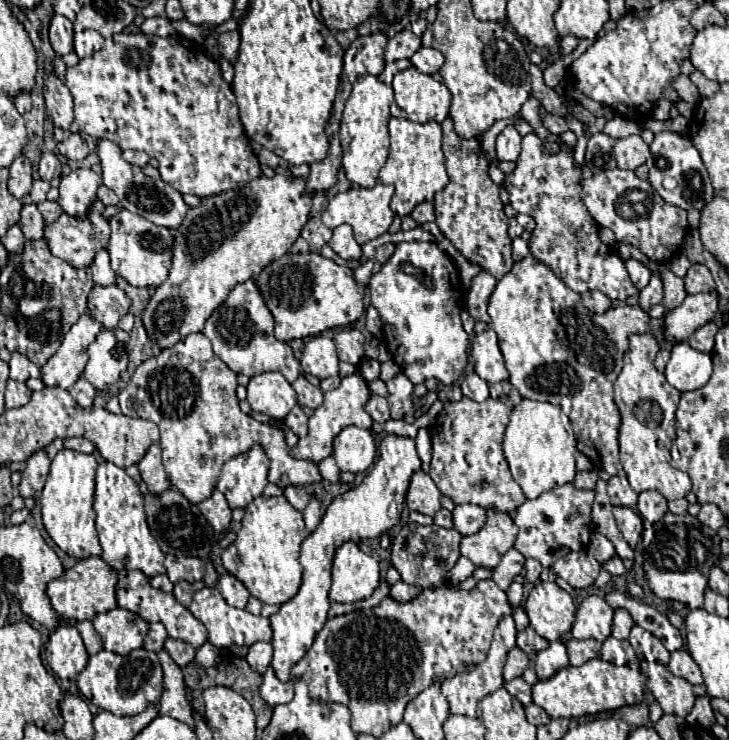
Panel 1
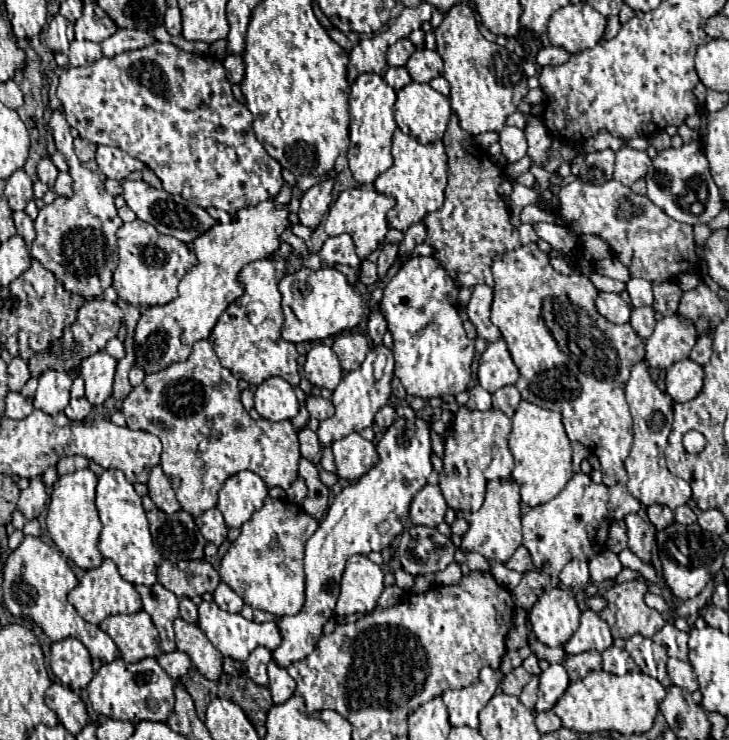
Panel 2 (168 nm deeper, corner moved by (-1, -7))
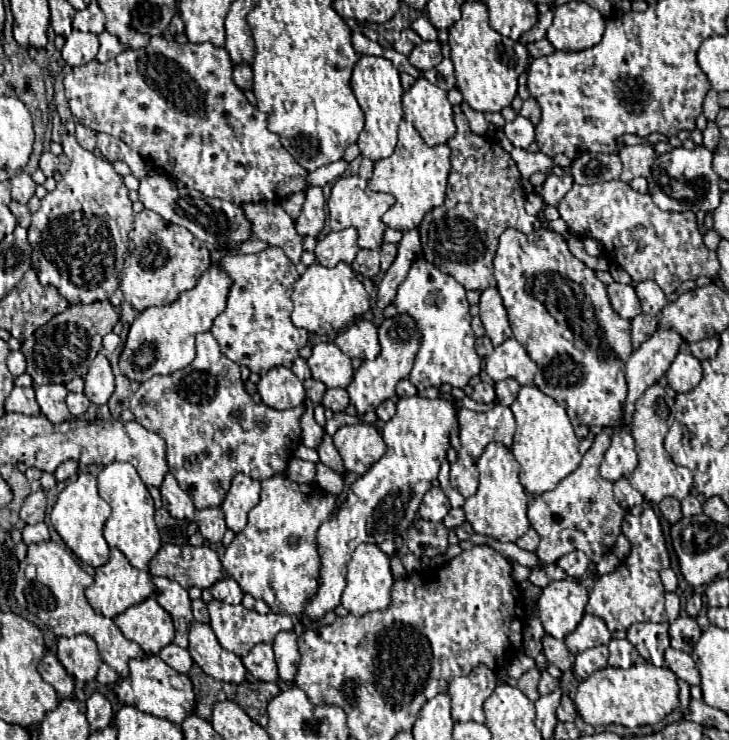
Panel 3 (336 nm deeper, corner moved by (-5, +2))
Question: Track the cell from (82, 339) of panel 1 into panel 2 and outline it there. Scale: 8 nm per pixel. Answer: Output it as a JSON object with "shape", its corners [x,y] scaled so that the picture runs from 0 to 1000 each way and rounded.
{"shape":[[[64,501],[53,509],[53,523],[45,536],[48,553],[56,553],[64,561],[84,558],[95,545],[95,526],[103,504]]]}

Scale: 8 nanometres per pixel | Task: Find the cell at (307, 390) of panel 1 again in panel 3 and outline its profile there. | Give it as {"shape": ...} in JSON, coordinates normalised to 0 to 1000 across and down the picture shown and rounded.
{"shape":[[[451,524],[440,541],[440,549],[457,557],[471,557],[479,549],[479,535],[473,524]]]}

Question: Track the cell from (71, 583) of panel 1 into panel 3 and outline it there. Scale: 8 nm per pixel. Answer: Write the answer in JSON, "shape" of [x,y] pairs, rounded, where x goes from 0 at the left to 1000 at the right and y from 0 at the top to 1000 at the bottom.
{"shape":[[[152,741],[152,749],[150,749],[150,759],[136,765],[130,770],[130,786],[128,792],[119,795],[117,805],[125,816],[125,822],[139,830],[139,832],[160,832],[166,827],[171,827],[174,822],[202,811],[204,805],[210,803],[210,789],[207,789],[207,776],[204,773],[196,773],[196,770],[185,770],[174,754],[160,743],[160,741]]]}

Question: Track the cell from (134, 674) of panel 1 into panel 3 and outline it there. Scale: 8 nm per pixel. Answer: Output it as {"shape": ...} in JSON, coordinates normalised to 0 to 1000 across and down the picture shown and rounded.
{"shape":[[[204,884],[199,889],[182,889],[177,895],[177,911],[163,914],[160,922],[150,924],[150,932],[160,941],[163,949],[191,957],[193,962],[210,965],[215,970],[235,973],[240,978],[248,978],[257,965],[265,962],[267,938],[262,919],[252,911],[240,908],[235,900],[229,900],[215,884]]]}

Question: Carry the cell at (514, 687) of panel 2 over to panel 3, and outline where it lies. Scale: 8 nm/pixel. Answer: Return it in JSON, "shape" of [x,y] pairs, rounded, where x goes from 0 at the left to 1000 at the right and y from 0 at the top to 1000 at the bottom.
{"shape":[[[731,903],[731,905],[723,905],[712,919],[709,919],[709,930],[726,943],[726,946],[737,946],[739,943],[739,935],[737,935],[737,922],[739,922],[739,905]]]}

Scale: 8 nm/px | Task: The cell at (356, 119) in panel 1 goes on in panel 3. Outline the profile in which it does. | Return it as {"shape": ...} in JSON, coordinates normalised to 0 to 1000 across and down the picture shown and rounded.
{"shape":[[[495,76],[484,92],[481,119],[484,119],[484,127],[501,154],[501,173],[490,189],[495,211],[501,211],[512,219],[534,214],[545,195],[545,170],[553,162],[553,149],[550,149],[553,119],[547,111],[547,97],[528,78]]]}

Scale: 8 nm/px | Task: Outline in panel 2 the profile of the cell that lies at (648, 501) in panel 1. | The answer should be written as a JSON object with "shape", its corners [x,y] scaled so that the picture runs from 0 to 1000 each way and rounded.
{"shape":[[[893,682],[888,685],[888,696],[890,696],[890,704],[898,709],[901,718],[918,712],[923,707],[923,691],[912,682]]]}

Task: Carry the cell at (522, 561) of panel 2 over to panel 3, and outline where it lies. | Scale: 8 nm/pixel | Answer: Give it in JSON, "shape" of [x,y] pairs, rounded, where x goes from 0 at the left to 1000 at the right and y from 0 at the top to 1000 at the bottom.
{"shape":[[[726,714],[726,716],[723,716],[723,722],[720,722],[717,727],[712,727],[706,735],[709,735],[715,743],[734,746],[734,743],[737,743],[737,738],[739,738],[739,724],[734,722],[734,716],[731,716],[731,714]]]}

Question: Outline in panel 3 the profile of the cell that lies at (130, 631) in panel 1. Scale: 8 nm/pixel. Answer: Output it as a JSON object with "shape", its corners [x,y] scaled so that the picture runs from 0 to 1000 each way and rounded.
{"shape":[[[202,808],[155,835],[171,862],[188,868],[199,884],[218,884],[218,878],[237,868],[235,832],[210,811]]]}

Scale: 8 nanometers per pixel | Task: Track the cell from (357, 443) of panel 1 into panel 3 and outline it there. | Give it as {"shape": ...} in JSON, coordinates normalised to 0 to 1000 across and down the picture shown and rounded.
{"shape":[[[509,573],[468,576],[457,586],[457,597],[471,619],[473,635],[484,641],[501,641],[528,614],[528,597]]]}

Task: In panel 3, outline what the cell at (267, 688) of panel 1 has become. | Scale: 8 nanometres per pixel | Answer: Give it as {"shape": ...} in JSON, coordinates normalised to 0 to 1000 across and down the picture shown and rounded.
{"shape":[[[399,851],[399,854],[383,854],[377,868],[374,868],[385,922],[402,922],[405,919],[407,900],[410,900],[407,862],[410,862],[407,851]]]}

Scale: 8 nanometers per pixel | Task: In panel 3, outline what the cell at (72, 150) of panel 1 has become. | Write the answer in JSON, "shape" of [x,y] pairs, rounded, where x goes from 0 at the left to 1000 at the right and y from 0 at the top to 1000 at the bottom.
{"shape":[[[106,168],[106,181],[103,181],[103,186],[106,186],[106,192],[117,200],[117,203],[130,203],[130,176],[125,176],[125,173],[119,173],[119,170],[114,170],[114,168]]]}

